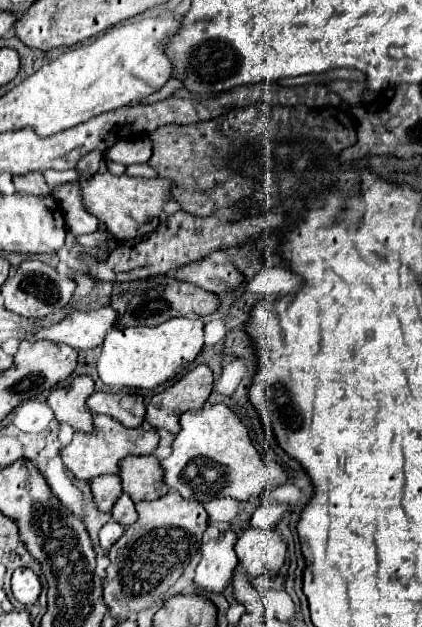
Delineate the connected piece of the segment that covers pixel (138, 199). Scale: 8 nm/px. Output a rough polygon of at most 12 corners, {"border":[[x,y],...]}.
{"border":[[103,153],[79,171],[85,209],[121,241],[167,219],[169,179],[111,175]]}

